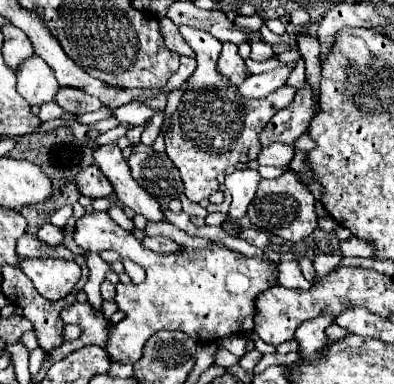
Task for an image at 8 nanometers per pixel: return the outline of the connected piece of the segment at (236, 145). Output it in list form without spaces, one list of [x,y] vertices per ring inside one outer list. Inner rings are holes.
[[[224,42],[218,70],[230,78],[232,86],[224,90],[192,90],[182,96],[178,110],[172,114],[172,132],[166,136],[166,154],[174,162],[184,182],[184,194],[192,202],[204,202],[218,190],[218,174],[238,162],[256,160],[260,154],[260,132],[272,120],[276,110],[290,106],[296,88],[284,84],[262,100],[246,100],[236,94],[238,84],[248,78],[248,68],[238,56],[238,46]]]

